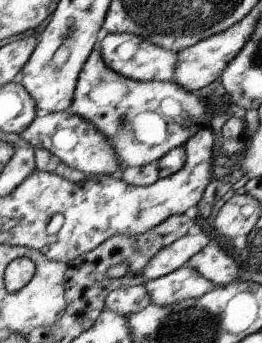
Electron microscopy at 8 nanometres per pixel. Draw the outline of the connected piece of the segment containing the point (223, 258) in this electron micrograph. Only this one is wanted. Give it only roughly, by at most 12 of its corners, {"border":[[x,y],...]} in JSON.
{"border":[[213,243],[186,265],[215,286],[239,275],[237,261]]}

